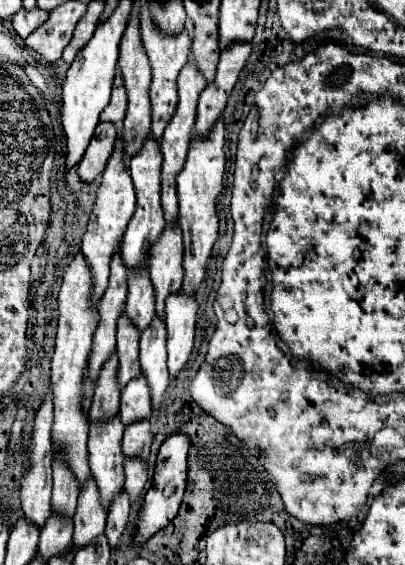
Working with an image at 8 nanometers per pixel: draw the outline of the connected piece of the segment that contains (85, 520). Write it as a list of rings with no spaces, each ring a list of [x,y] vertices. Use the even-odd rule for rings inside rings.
[[[89,480],[85,490],[79,496],[77,514],[73,516],[73,524],[75,524],[73,546],[83,548],[89,542],[97,540],[105,532],[105,518],[107,518],[107,512],[99,504],[97,486],[93,480]]]

